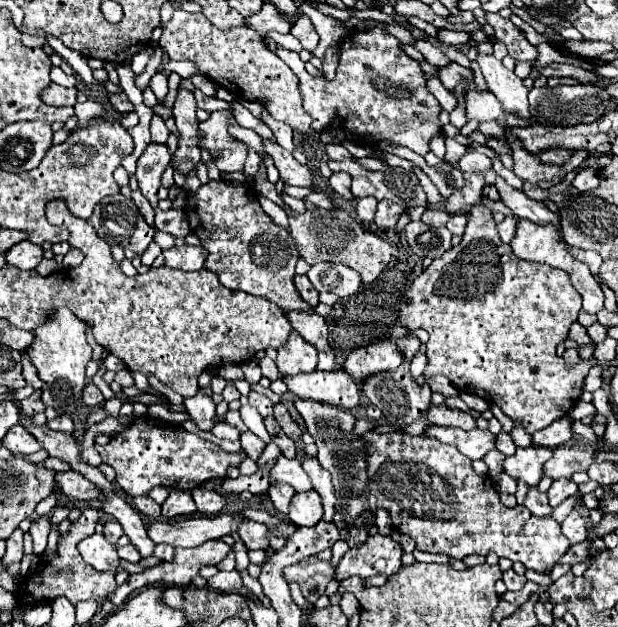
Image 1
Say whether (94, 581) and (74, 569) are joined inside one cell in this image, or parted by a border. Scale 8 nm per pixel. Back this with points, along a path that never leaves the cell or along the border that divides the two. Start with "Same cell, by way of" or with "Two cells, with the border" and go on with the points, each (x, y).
Same cell, by way of (83, 575)

